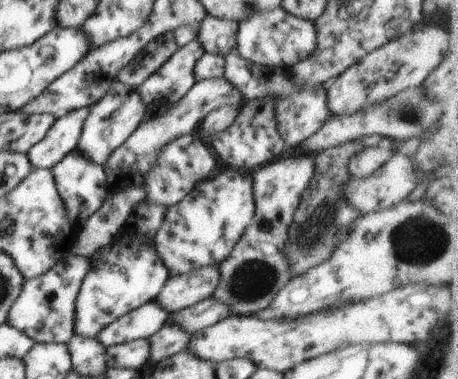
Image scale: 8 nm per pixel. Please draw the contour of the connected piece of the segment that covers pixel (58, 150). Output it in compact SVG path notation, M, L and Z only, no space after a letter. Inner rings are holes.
M89 108L69 111L53 122L49 132L27 152L27 158L33 168L49 170L61 162L69 152L78 148L78 142L83 134L83 124L89 116Z

